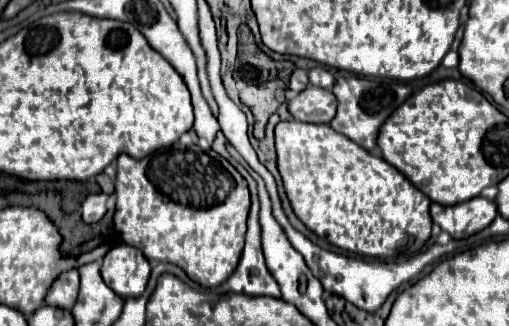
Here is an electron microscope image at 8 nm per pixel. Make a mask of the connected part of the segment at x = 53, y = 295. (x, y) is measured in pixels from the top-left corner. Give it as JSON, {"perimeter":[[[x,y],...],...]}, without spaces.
{"perimeter":[[[66,270],[62,272],[62,276],[58,276],[58,280],[54,280],[54,284],[50,286],[50,292],[46,294],[46,304],[54,306],[54,308],[64,308],[64,310],[72,310],[76,298],[78,298],[78,288],[80,288],[80,276],[78,270]]]}

